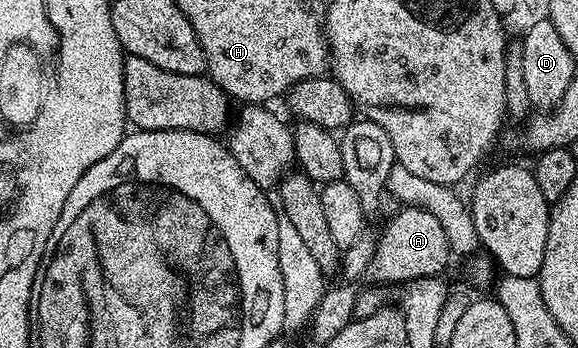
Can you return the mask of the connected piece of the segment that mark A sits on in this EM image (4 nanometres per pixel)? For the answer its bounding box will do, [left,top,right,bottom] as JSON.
[367,206,450,285]

